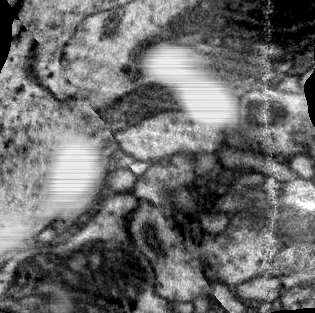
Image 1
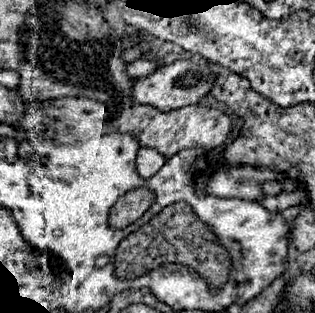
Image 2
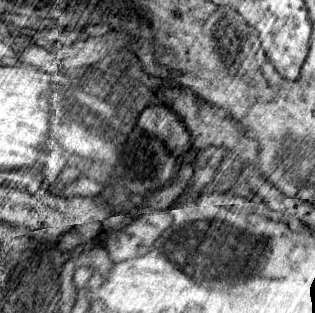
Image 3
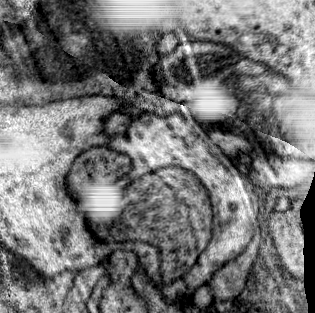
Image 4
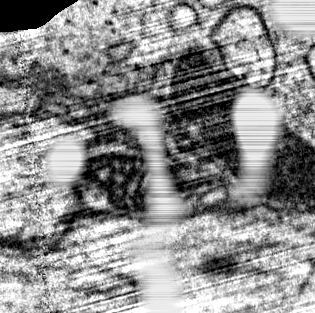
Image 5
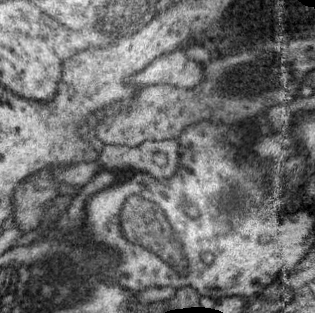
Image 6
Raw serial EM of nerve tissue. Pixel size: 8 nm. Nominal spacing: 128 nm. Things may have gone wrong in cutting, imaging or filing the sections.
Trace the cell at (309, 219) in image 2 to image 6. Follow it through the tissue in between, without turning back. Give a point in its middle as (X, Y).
(38, 191)

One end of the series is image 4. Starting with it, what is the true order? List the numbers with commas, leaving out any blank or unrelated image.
4, 2, 6, 1, 3, 5

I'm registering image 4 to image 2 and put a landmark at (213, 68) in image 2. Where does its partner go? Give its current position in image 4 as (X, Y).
(214, 57)

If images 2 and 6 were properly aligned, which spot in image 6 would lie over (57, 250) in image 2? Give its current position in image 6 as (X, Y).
(268, 263)

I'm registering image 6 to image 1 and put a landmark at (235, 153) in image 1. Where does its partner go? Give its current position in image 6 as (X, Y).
(242, 172)

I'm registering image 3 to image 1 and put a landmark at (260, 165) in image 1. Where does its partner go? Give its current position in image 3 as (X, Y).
(62, 151)

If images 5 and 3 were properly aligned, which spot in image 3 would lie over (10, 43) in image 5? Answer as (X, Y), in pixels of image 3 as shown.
(49, 0)

